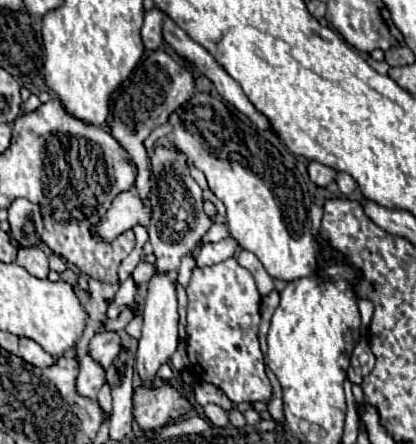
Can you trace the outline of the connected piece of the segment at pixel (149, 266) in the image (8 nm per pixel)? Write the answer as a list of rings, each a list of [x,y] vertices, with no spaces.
[[[142,259],[142,261],[138,263],[138,267],[134,269],[132,277],[134,277],[136,285],[140,285],[140,283],[146,283],[148,279],[152,279],[152,273],[156,273],[156,263],[148,263],[148,261]]]

